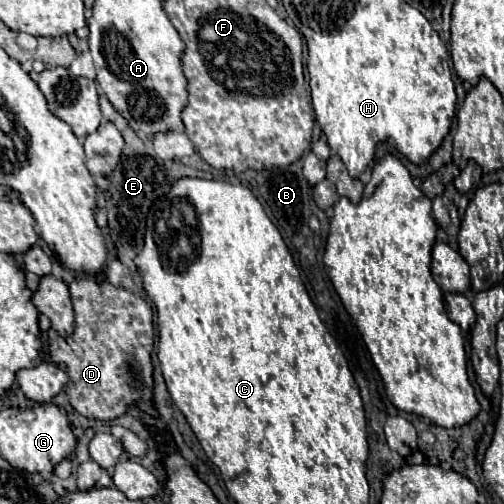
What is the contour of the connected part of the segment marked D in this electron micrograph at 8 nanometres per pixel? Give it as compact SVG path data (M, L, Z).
M84 277L78 281L70 283L70 293L72 293L72 303L74 303L74 315L76 315L76 325L74 333L70 339L62 339L56 333L50 335L50 357L52 361L68 373L70 385L66 385L66 393L70 397L72 407L82 413L84 417L90 419L100 419L100 421L110 421L120 417L126 407L134 401L138 401L138 407L150 415L154 413L152 407L152 345L154 345L154 323L152 323L152 307L138 295L114 287L108 281L96 283L92 277Z

